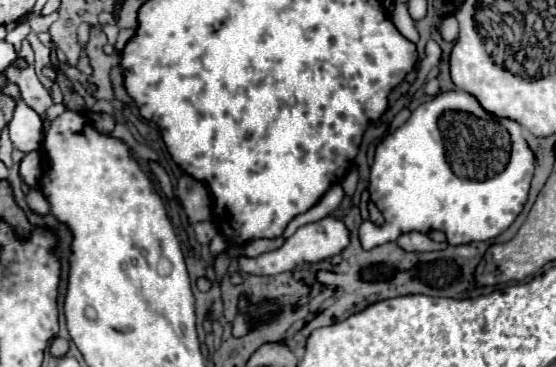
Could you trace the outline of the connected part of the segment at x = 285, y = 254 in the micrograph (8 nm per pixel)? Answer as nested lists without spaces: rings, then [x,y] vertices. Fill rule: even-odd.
[[[323,217],[321,221],[315,221],[315,223],[307,223],[303,227],[299,227],[287,241],[281,249],[277,251],[271,251],[271,253],[263,253],[259,257],[253,257],[253,259],[247,259],[247,257],[241,257],[239,259],[239,267],[243,273],[249,273],[249,275],[275,275],[275,273],[283,273],[283,271],[291,271],[299,265],[307,265],[307,263],[319,263],[323,259],[329,259],[333,255],[339,255],[343,253],[347,247],[349,247],[349,239],[351,239],[351,233],[347,229],[347,225],[341,221],[341,219],[335,219],[335,217]]]

